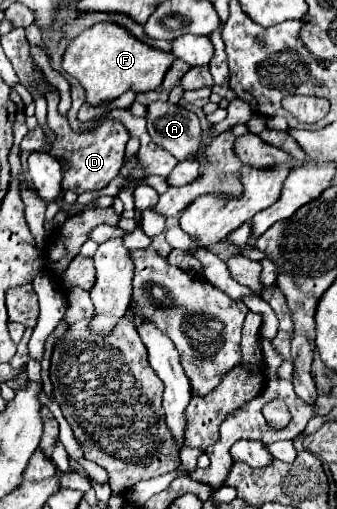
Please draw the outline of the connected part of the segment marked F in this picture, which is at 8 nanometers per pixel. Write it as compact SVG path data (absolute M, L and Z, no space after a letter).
M113 20L97 22L83 30L65 50L63 70L77 78L87 92L89 104L99 104L105 100L119 98L127 90L149 92L157 90L165 78L167 68L175 62L171 52L157 50L141 40L137 40L127 28Z

